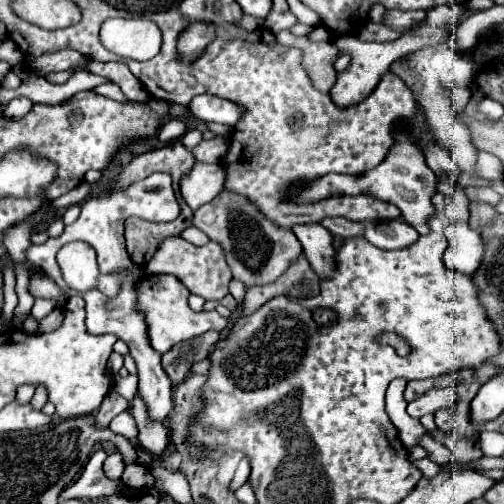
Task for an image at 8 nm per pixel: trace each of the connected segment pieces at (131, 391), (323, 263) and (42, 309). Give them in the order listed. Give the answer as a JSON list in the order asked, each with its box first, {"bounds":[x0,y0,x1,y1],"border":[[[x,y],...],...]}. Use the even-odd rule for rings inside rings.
[{"bounds":[112,375,138,401],"border":[[[128,375],[128,379],[114,379],[112,391],[120,393],[128,401],[132,401],[134,395],[136,395],[136,383],[138,383],[138,377],[136,375]]]},{"bounds":[294,225,336,279],"border":[[[322,225],[316,227],[296,227],[294,235],[302,243],[304,257],[308,259],[310,267],[320,279],[326,279],[326,275],[334,275],[336,271],[336,249],[334,249],[334,237],[328,229]]]},{"bounds":[30,299,54,321],"border":[[[36,299],[36,303],[34,303],[30,315],[32,315],[36,321],[40,321],[40,319],[42,319],[44,315],[48,315],[52,309],[54,309],[54,301],[48,301],[48,299]]]}]

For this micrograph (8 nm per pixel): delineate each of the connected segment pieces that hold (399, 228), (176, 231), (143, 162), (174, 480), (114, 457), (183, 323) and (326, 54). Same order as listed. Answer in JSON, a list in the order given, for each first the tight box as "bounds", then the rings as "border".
[{"bounds":[364,219,420,251],"border":[[[394,219],[392,223],[366,223],[364,237],[378,249],[394,251],[410,247],[420,235],[402,219]]]},{"bounds":[126,199,192,265],"border":[[[178,199],[182,213],[178,219],[170,223],[150,223],[140,217],[128,217],[126,219],[126,247],[130,253],[130,259],[136,265],[146,265],[148,259],[152,259],[158,243],[170,235],[180,235],[182,229],[190,225],[192,209],[184,203],[184,199]]]},{"bounds":[116,139,196,193],"border":[[[176,139],[174,143],[170,143],[166,147],[136,155],[120,173],[120,177],[116,179],[116,185],[130,185],[138,179],[152,175],[154,171],[164,171],[172,177],[174,191],[178,193],[178,181],[184,173],[190,171],[194,161],[196,161],[194,155],[182,145],[180,139]]]},{"bounds":[150,460,190,503],"border":[[[159,460],[151,463],[150,473],[154,477],[154,487],[162,489],[166,493],[170,493],[172,497],[178,499],[178,503],[190,503],[190,489],[188,489],[188,479],[184,475],[184,471],[176,469],[176,471],[168,471]]]},{"bounds":[104,453,124,479],"border":[[[112,453],[112,455],[108,455],[106,461],[104,461],[104,475],[106,475],[108,479],[120,479],[122,471],[124,471],[122,455],[120,455],[120,453]]]},{"bounds":[136,275,228,353],"border":[[[144,275],[144,281],[138,281],[138,297],[136,297],[136,311],[144,315],[144,321],[148,325],[148,341],[154,351],[166,353],[170,351],[176,343],[194,339],[206,331],[218,331],[224,333],[228,329],[228,319],[218,315],[216,311],[202,311],[194,313],[188,307],[188,297],[190,291],[180,283],[178,277],[174,275]]]},{"bounds":[276,31,338,93],"border":[[[290,31],[278,33],[276,39],[282,45],[298,47],[304,51],[304,67],[316,89],[320,89],[324,93],[332,89],[332,83],[336,81],[334,61],[338,59],[338,47],[330,39],[314,43],[308,37],[296,37]]]}]

